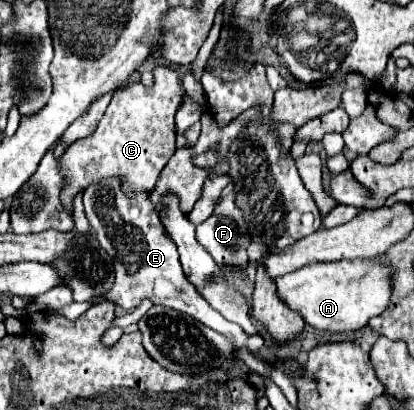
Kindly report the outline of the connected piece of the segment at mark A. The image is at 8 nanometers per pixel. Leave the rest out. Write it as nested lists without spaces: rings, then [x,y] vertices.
[[[341,259],[334,263],[306,265],[294,273],[276,277],[276,291],[280,301],[296,311],[310,327],[324,331],[356,331],[368,323],[368,319],[380,315],[386,309],[392,285],[388,285],[388,265],[380,265],[376,259]]]

